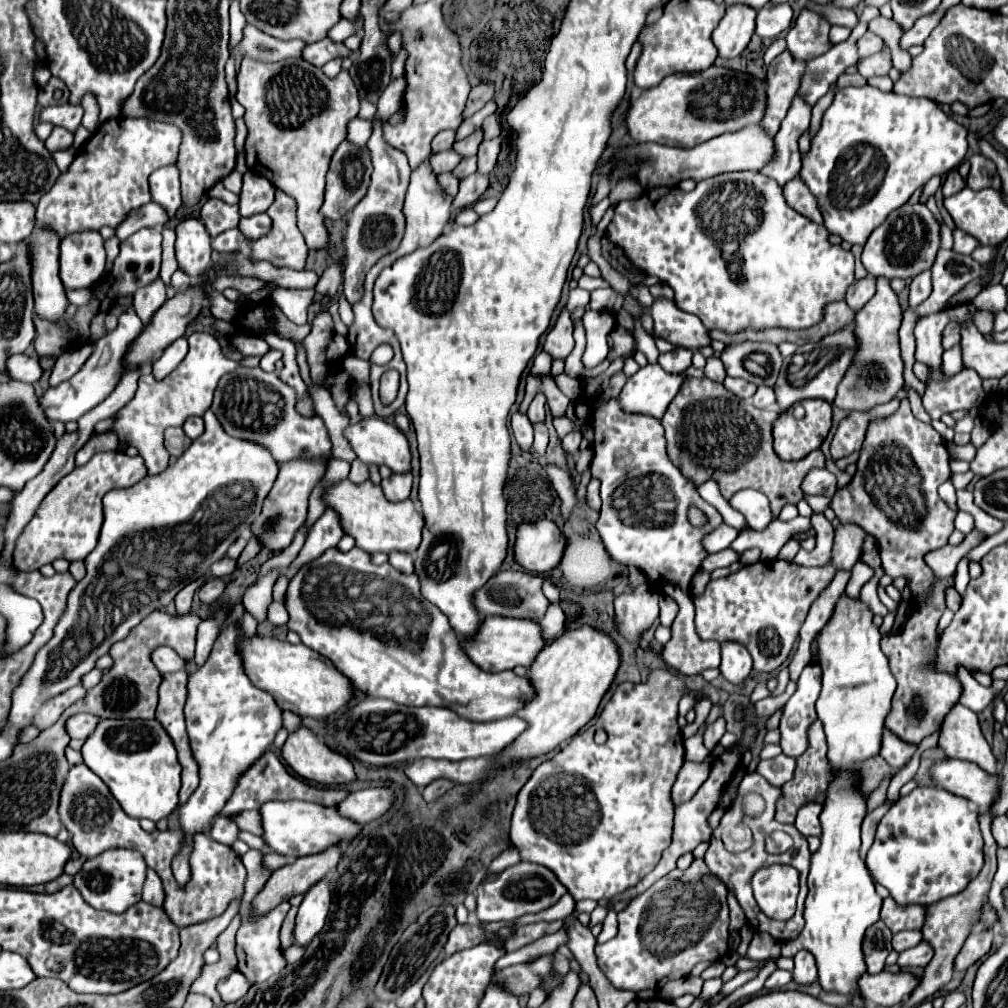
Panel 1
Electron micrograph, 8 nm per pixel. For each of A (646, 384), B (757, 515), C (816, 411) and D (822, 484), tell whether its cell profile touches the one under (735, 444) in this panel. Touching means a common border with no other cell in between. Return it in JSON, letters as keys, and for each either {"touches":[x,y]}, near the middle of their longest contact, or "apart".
{"A":{"touches":[673,399]},"B":{"touches":[757,491]},"C":{"touches":[775,451]},"D":{"touches":[805,474]}}

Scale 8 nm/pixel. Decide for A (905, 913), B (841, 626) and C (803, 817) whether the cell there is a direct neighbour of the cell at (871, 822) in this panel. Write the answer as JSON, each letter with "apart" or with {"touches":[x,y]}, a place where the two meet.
{"A":"apart","B":{"touches":[860,837]},"C":"apart"}

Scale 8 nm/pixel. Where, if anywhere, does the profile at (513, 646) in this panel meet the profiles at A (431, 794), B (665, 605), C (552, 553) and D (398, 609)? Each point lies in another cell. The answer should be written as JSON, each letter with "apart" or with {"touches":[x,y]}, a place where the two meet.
{"A":"apart","B":"apart","C":"apart","D":{"touches":[480,665]}}

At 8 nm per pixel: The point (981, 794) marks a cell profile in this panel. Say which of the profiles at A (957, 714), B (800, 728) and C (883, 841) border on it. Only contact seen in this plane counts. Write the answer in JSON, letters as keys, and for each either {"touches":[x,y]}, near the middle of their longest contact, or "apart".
{"A":{"touches":[974,762]},"B":"apart","C":{"touches":[958,796]}}

